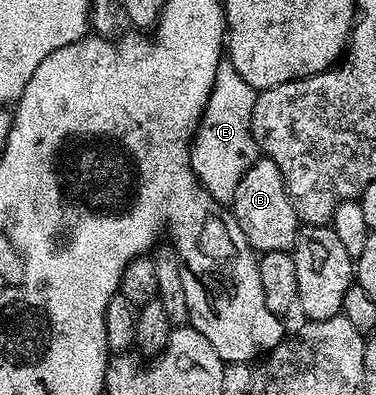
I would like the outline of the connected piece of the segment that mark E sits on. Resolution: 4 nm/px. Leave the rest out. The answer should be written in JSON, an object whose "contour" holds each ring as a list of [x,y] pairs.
{"contour":[[[230,62],[221,63],[200,123],[196,125],[191,146],[192,169],[201,188],[208,191],[219,204],[225,206],[231,205],[234,190],[238,190],[238,182],[242,182],[242,174],[246,174],[248,167],[258,159],[256,140],[252,137],[252,115],[257,95],[257,89],[252,88],[250,82],[246,82],[246,78],[242,78],[242,74],[238,74],[238,70],[234,70]]]}

